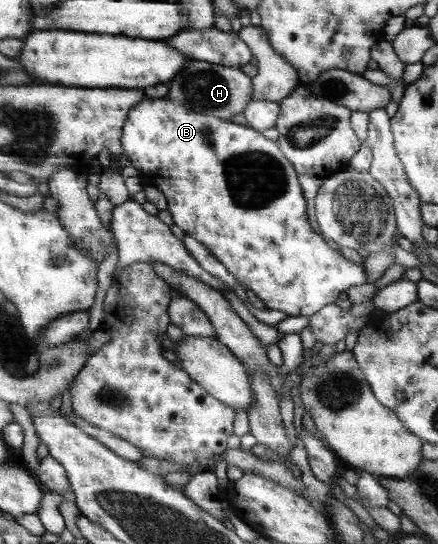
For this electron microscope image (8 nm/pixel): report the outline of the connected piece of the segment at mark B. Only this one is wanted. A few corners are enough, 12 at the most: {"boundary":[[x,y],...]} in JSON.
{"boundary":[[164,98],[123,162],[268,310],[314,315],[363,263],[306,219],[274,140]]}

